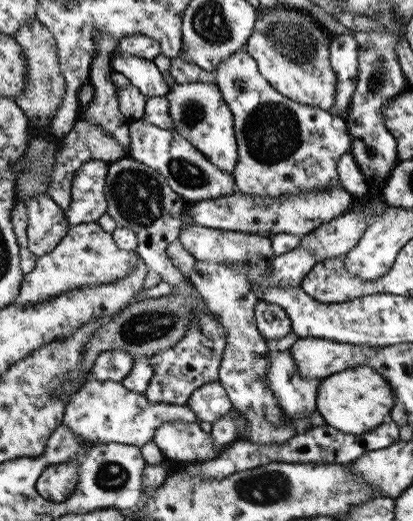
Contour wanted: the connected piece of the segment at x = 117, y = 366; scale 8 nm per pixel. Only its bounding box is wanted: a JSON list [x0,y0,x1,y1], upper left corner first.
[88,349,136,383]

